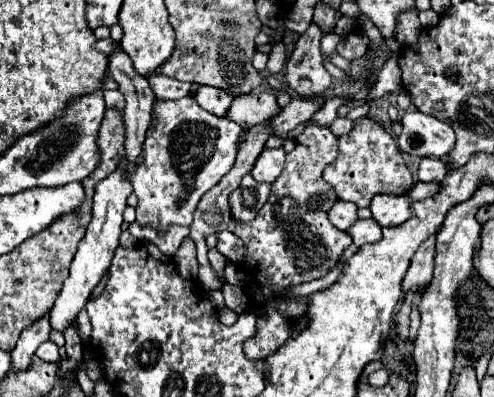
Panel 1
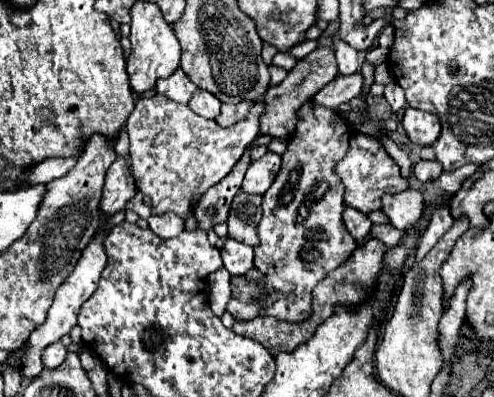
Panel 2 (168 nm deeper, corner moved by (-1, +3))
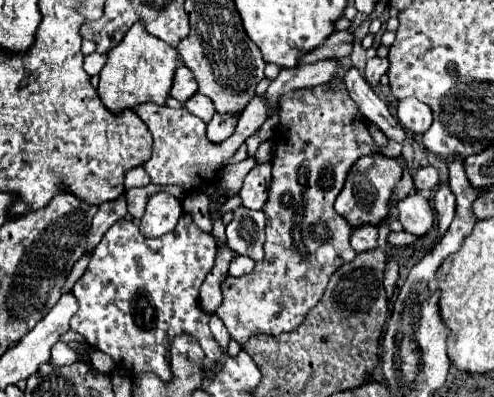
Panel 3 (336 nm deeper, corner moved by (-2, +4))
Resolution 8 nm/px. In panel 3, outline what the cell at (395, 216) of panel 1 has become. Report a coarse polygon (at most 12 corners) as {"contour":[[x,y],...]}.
{"contour":[[418,192],[402,198],[398,220],[404,230],[424,236],[434,212]]}

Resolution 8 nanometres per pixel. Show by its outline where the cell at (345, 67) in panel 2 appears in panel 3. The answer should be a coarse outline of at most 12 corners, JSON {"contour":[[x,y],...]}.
{"contour":[[358,68],[344,76],[358,110],[380,126],[394,142],[406,130],[392,118],[388,106],[374,94]]}

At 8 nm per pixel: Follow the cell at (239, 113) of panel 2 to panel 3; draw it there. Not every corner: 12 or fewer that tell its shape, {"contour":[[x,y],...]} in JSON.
{"contour":[[214,114],[206,134],[214,142],[226,140],[240,116]]}

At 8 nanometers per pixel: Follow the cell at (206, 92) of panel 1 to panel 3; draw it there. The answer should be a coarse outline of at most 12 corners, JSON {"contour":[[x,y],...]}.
{"contour":[[196,92],[184,106],[194,116],[208,122],[214,102]]}

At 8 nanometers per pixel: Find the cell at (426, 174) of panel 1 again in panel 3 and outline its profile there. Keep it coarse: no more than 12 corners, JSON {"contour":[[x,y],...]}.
{"contour":[[424,166],[414,174],[418,190],[430,190],[438,184],[434,166]]}

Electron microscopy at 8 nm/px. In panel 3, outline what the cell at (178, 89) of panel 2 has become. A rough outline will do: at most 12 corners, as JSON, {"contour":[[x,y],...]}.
{"contour":[[184,64],[174,74],[170,96],[180,104],[196,94],[194,74]]}

